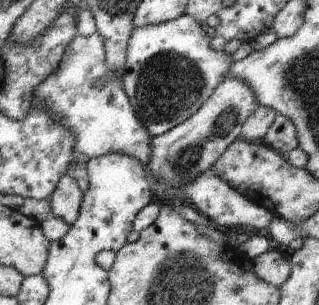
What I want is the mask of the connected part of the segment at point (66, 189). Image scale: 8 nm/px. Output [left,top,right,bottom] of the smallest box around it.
[49,174,83,225]

